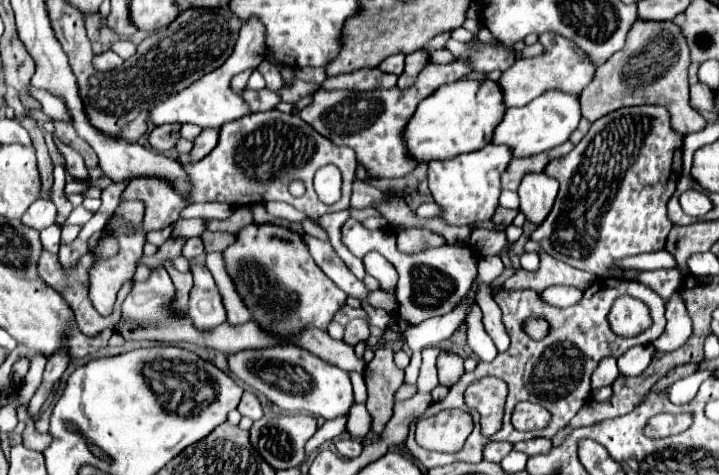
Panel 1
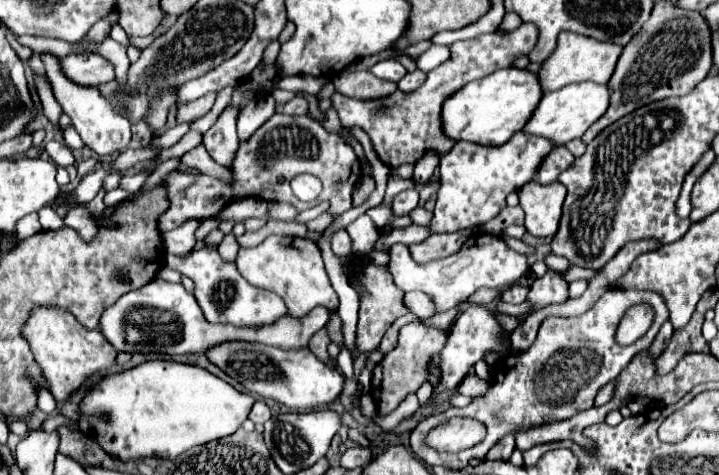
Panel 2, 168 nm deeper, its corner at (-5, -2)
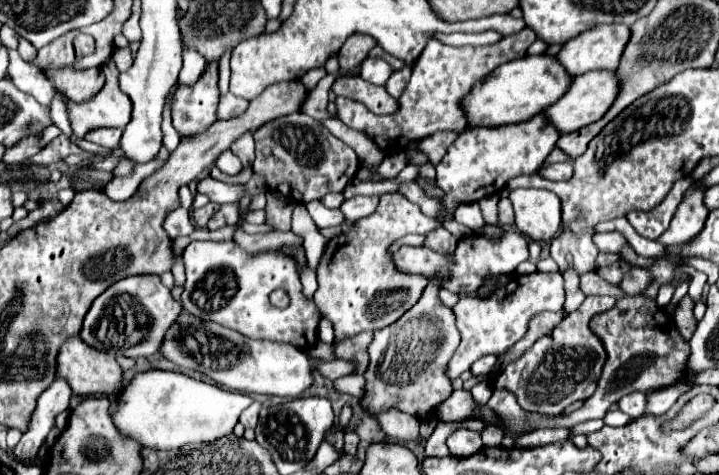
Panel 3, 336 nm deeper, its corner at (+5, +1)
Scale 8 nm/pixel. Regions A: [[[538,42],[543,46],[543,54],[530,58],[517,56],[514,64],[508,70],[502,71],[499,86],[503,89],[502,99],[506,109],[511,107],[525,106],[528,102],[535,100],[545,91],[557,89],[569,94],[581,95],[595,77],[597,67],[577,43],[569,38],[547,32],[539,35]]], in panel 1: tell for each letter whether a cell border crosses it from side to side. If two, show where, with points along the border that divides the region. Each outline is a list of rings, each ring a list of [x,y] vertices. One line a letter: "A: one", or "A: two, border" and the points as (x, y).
A: one

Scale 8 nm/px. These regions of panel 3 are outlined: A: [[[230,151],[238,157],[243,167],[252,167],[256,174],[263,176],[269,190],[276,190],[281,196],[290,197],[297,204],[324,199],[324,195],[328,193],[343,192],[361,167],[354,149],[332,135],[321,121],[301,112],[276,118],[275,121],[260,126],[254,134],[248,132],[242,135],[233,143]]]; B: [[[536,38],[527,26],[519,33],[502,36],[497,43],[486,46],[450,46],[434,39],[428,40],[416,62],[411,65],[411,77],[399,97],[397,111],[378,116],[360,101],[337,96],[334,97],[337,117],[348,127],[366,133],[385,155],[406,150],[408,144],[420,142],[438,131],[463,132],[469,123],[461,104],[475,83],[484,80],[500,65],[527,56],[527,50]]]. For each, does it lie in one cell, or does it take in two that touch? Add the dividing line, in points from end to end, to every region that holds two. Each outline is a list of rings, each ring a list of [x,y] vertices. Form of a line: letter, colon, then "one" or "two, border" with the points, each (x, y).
A: two, border (253, 134), (254, 157), (251, 166)
B: one

